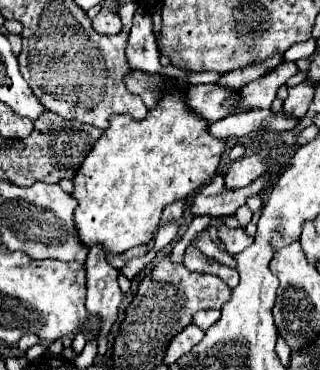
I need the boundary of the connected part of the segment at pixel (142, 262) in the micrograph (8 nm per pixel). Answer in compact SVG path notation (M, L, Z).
M148 251L144 257L134 257L120 273L124 273L128 279L134 279L142 269L146 269L148 267L148 263L152 263L154 261L154 257L156 257L156 253L154 251Z

